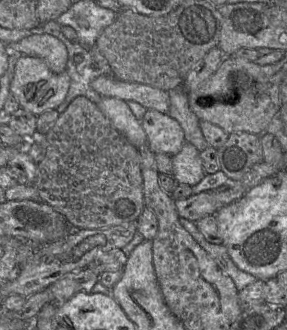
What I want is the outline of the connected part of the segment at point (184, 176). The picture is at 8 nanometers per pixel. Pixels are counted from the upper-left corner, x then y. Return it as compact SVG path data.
M187 141L181 151L172 156L172 166L172 176L177 184L195 186L206 175L200 158L200 152Z

